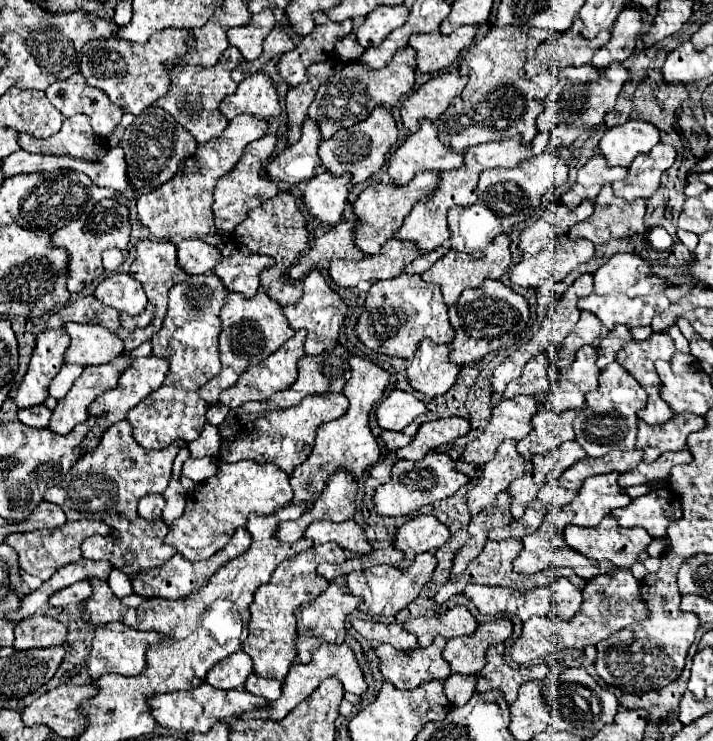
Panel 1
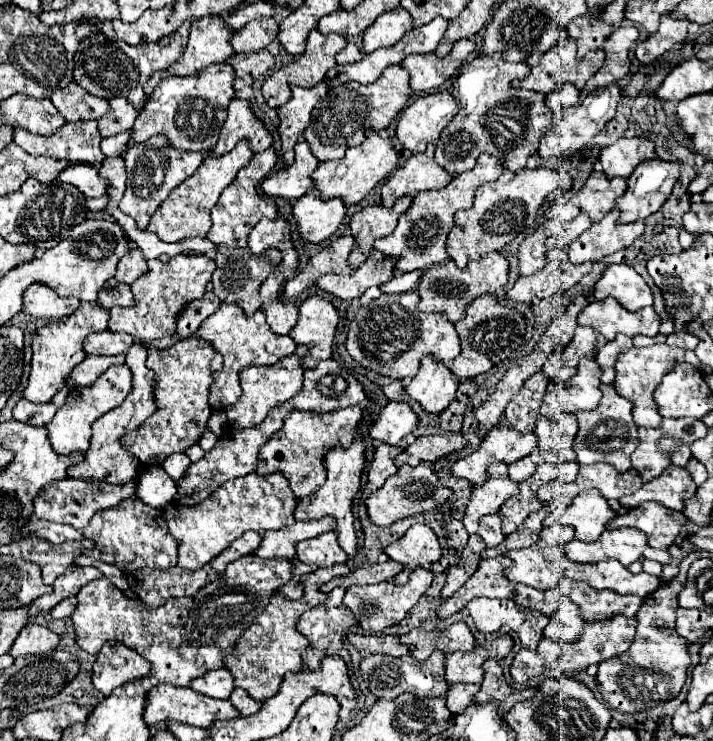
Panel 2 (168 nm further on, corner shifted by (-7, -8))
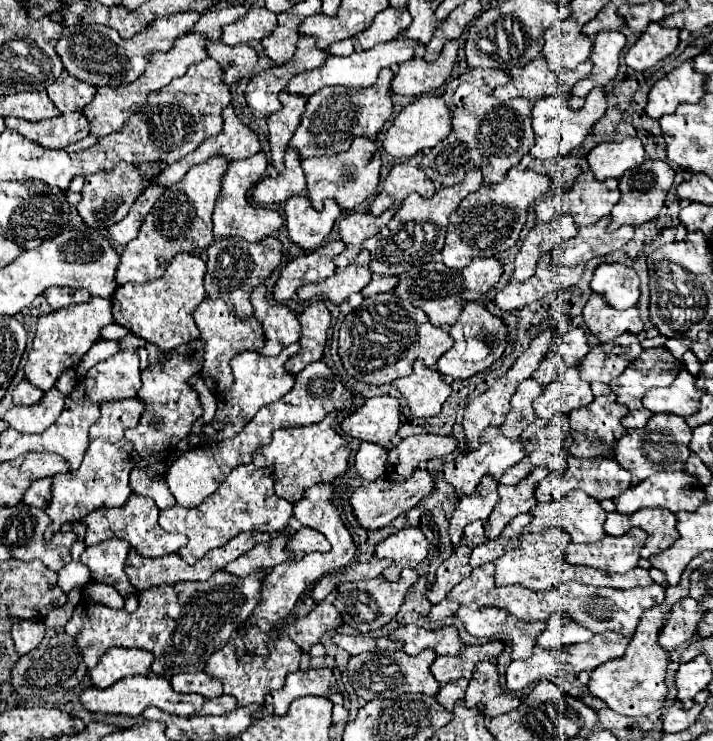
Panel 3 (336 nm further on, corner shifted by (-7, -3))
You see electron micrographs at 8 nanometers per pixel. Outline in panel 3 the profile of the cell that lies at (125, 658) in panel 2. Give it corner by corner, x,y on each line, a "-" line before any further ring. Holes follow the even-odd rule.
112,648
108,650
100,662
96,664
94,670
90,670
92,684
100,690
116,684
124,676
134,676
150,674
150,664
154,656
148,650
138,650
138,648

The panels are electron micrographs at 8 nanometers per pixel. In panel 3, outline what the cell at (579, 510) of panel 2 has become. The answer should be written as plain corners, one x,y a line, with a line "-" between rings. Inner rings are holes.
572,490
568,496
564,496
558,502
538,502
530,514
532,514
532,522
528,524
528,528
524,528
524,532
562,528
564,532
568,532
572,536
572,542
578,542
578,544
596,542
606,536
606,532
604,532
606,512
600,508
600,504
594,498
588,498
588,494
584,494
582,490

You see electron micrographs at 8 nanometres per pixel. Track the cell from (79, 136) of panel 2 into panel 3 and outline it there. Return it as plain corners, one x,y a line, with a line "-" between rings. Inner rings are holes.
82,112
60,114
56,118
48,118
40,122
28,122
28,120
8,116
4,118
4,124
6,128
18,130
24,138
46,148
64,148
90,134
88,122

